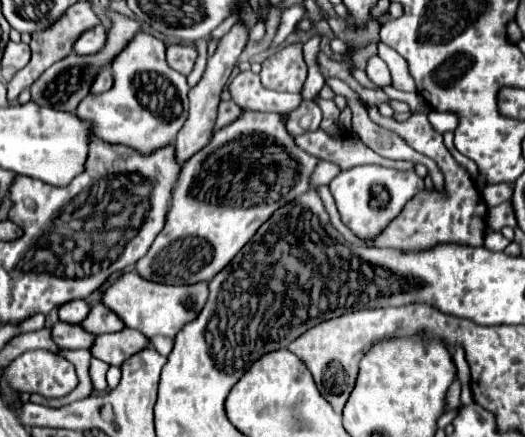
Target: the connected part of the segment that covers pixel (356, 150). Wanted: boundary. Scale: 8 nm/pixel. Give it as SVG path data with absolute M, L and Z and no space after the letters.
M322 129L296 137L296 143L298 143L298 147L302 147L304 151L310 151L310 155L320 157L322 161L340 163L342 169L350 169L360 163L376 163L376 165L384 165L384 167L392 167L392 169L414 169L414 165L416 165L414 161L392 161L392 159L380 157L378 153L374 153L360 141L350 143L344 137L332 139Z

